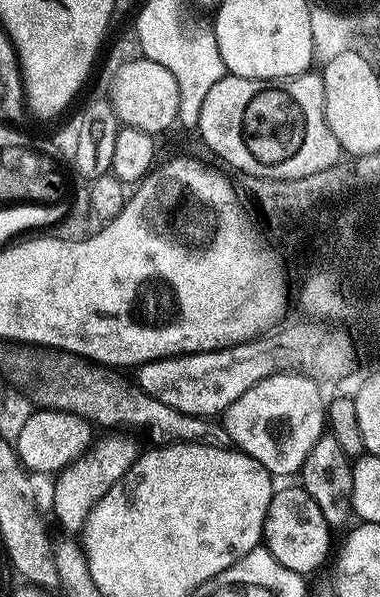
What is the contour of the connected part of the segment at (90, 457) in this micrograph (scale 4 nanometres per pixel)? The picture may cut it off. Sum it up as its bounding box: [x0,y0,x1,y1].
[53,438,140,536]

